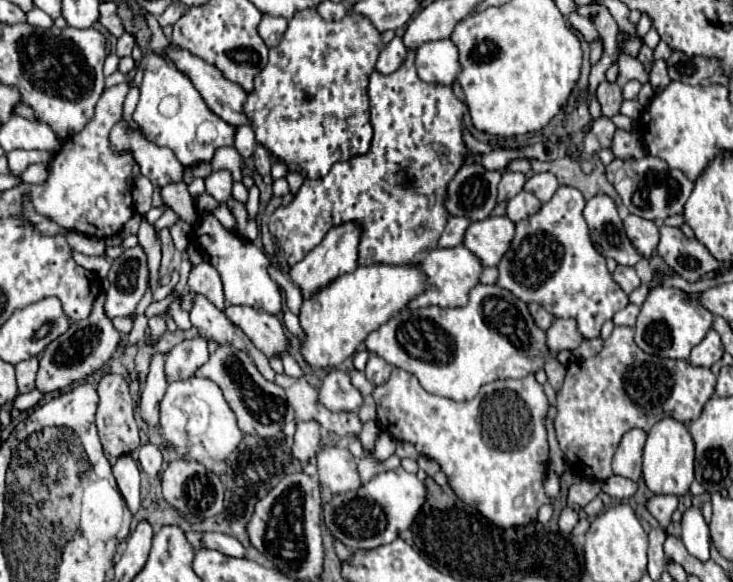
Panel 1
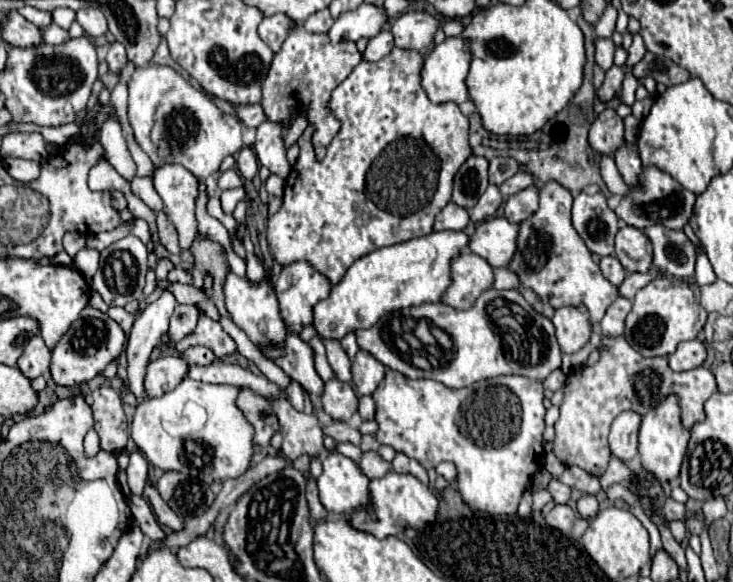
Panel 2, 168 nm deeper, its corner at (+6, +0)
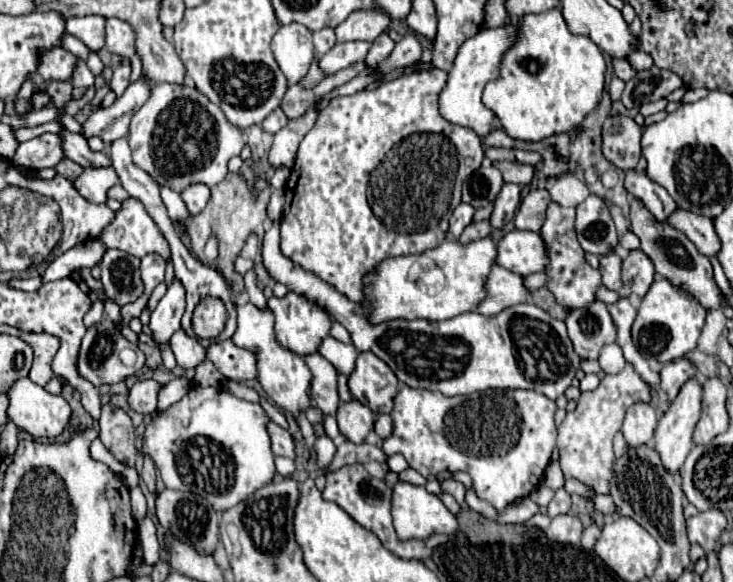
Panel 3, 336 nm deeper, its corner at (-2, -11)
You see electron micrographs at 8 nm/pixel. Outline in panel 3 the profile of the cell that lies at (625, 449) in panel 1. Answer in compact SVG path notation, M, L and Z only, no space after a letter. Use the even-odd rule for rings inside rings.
M635 403L627 409L625 421L623 421L623 435L627 439L629 447L639 447L649 443L653 437L657 425L657 415L649 403Z

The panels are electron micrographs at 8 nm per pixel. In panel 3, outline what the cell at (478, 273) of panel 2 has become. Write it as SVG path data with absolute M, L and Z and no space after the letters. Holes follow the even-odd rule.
M499 265L491 269L491 275L487 277L487 299L477 307L481 315L493 317L501 313L507 307L525 303L531 295L531 291L525 287L525 277L511 273Z

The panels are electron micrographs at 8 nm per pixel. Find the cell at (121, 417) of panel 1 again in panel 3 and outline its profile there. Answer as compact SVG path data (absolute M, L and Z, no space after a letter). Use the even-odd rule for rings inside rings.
M107 403L101 409L99 429L101 441L109 449L109 453L123 465L133 467L137 459L137 449L135 449L135 427L129 415L123 409Z

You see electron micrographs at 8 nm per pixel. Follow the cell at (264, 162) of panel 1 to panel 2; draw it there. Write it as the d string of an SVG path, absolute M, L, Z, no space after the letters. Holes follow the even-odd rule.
M263 122L257 128L257 140L253 144L255 156L261 162L261 166L267 166L273 174L287 178L291 172L291 166L285 158L285 148L283 148L283 128L279 124L269 124Z

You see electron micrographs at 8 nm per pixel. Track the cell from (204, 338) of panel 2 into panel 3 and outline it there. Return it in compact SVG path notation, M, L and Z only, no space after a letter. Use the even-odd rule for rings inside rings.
M231 339L213 343L207 349L207 359L231 381L249 381L257 377L257 353L237 347Z

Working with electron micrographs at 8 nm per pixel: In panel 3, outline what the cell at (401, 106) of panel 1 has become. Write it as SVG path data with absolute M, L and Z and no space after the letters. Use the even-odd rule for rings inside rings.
M431 69L431 71L421 71L413 75L403 75L401 79L389 81L381 85L375 91L357 91L355 95L349 97L335 97L327 103L327 107L321 111L317 123L313 129L303 137L299 143L297 155L295 155L295 165L291 169L291 175L285 185L285 209L281 217L281 253L289 259L293 259L297 265L305 267L305 271L313 271L319 275L323 281L333 285L337 291L347 295L351 301L365 301L363 297L363 277L371 271L377 269L377 265L383 259L389 257L399 257L399 255L417 255L427 249L433 249L441 245L447 239L449 233L449 217L453 209L461 203L461 183L481 165L483 161L483 149L481 149L481 139L473 135L473 131L465 131L465 127L453 127L447 119L441 117L437 109L437 99L443 87L447 85L447 73L441 69ZM379 167L379 179L371 179L373 171Z

